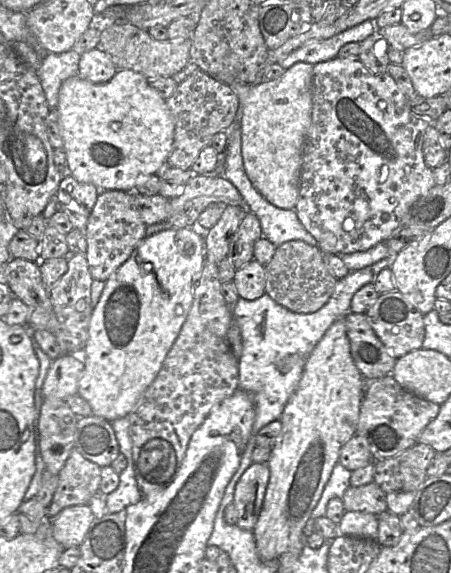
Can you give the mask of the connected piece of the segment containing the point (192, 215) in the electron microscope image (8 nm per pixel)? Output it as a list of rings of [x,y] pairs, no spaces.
[[[193,172],[183,192],[170,199],[169,215],[163,222],[169,222],[174,228],[192,227],[200,214],[213,203],[236,205],[246,214],[249,212],[237,188],[223,175],[199,175]]]

